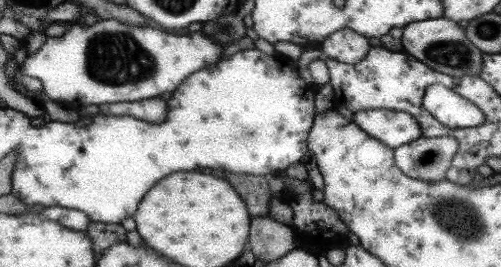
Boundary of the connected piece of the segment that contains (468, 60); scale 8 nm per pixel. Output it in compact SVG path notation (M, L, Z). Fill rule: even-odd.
M442 16L428 21L415 21L402 27L400 46L403 52L413 55L413 58L441 74L454 77L476 75L483 66L483 52L477 50L477 47L469 42L466 34L463 34L461 28L457 28L457 24L452 19Z

